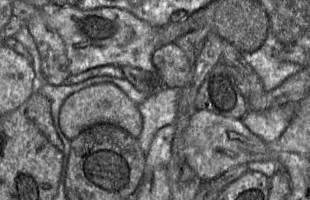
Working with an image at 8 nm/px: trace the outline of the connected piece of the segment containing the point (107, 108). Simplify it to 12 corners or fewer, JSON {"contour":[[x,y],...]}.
{"contour":[[113,84],[71,94],[60,128],[71,141],[99,123],[138,138],[137,104]]}

